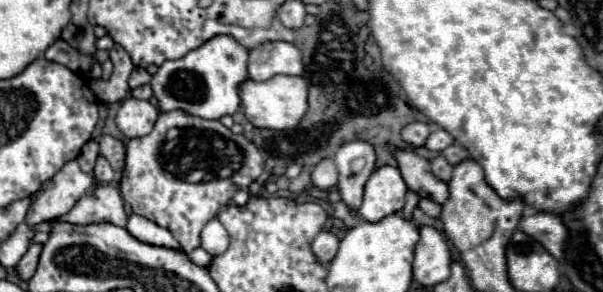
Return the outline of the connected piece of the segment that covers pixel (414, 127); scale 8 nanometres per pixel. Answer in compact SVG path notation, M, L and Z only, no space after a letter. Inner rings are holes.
M409 123L409 125L403 127L401 137L403 137L405 143L409 143L413 147L423 147L429 133L431 133L431 125L427 125L427 123Z

